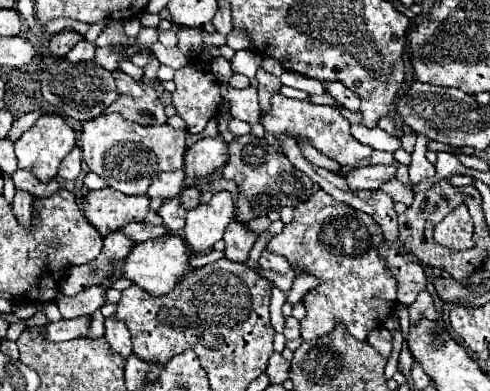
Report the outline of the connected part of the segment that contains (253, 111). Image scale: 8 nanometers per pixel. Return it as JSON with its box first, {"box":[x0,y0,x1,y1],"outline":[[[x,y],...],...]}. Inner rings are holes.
{"box":[222,85,264,137],"outline":[[[222,85],[222,97],[230,103],[230,115],[242,121],[248,121],[251,126],[251,133],[256,137],[264,137],[264,129],[258,123],[260,119],[260,105],[258,105],[258,91],[256,87],[246,89],[232,89],[230,85]]]}

